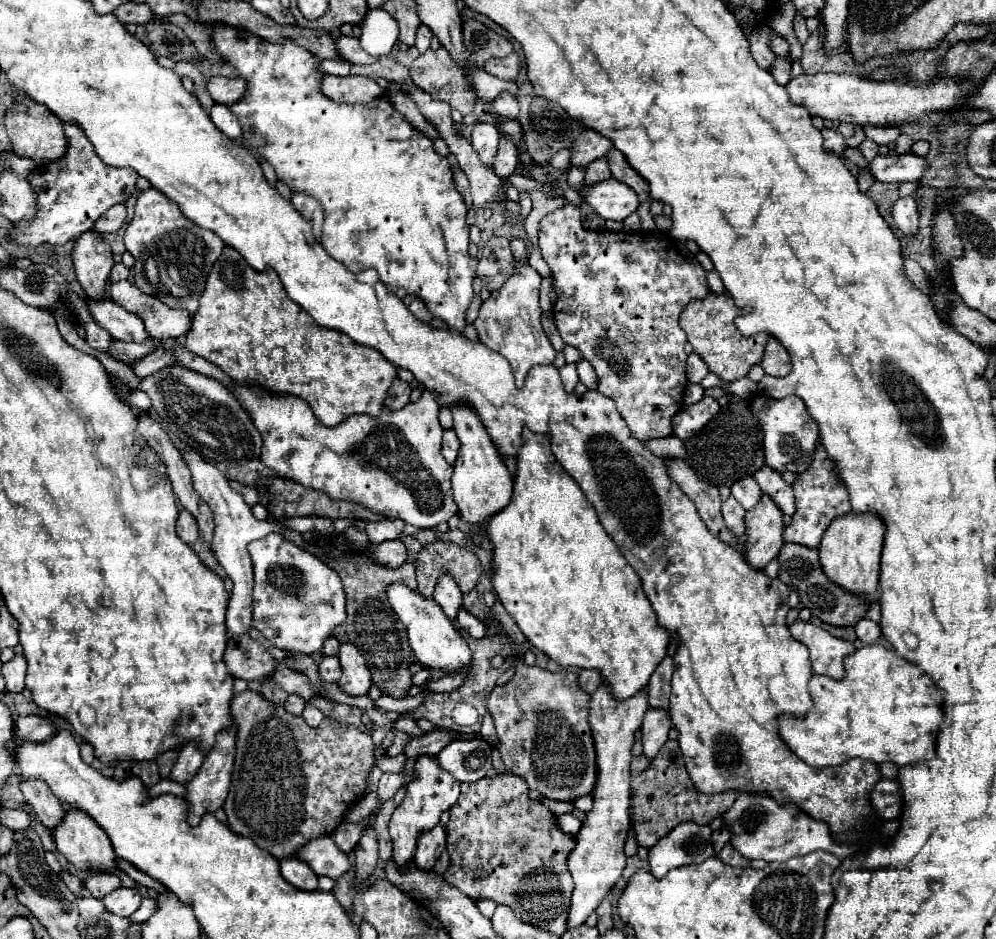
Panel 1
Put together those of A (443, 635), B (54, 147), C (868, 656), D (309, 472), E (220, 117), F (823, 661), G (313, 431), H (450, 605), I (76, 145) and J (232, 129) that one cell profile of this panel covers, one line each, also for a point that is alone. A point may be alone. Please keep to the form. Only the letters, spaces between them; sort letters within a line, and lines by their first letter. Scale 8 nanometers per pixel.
A
B
C
D G
E J
F
H
I

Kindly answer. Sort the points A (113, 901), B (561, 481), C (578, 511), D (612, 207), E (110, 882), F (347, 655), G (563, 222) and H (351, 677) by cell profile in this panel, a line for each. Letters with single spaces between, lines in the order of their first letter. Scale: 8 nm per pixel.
A
B C
D
E
F H
G

